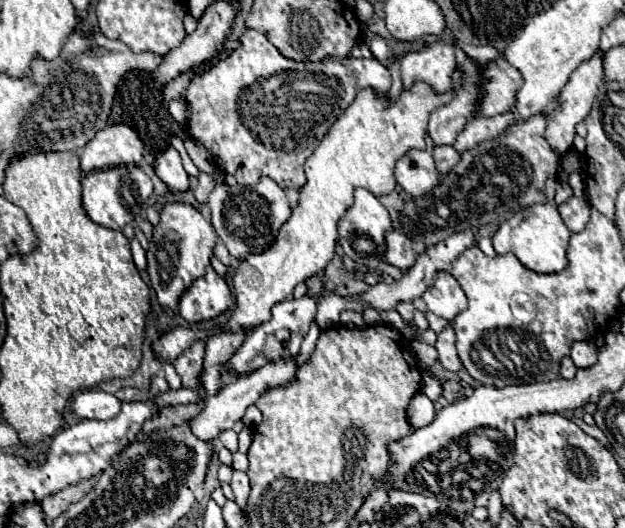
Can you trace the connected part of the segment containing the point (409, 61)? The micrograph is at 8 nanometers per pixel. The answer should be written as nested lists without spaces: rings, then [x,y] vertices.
[[[448,43],[428,45],[424,51],[406,53],[400,59],[402,89],[410,89],[416,81],[430,85],[434,93],[452,89],[452,71],[456,69],[454,47]]]

